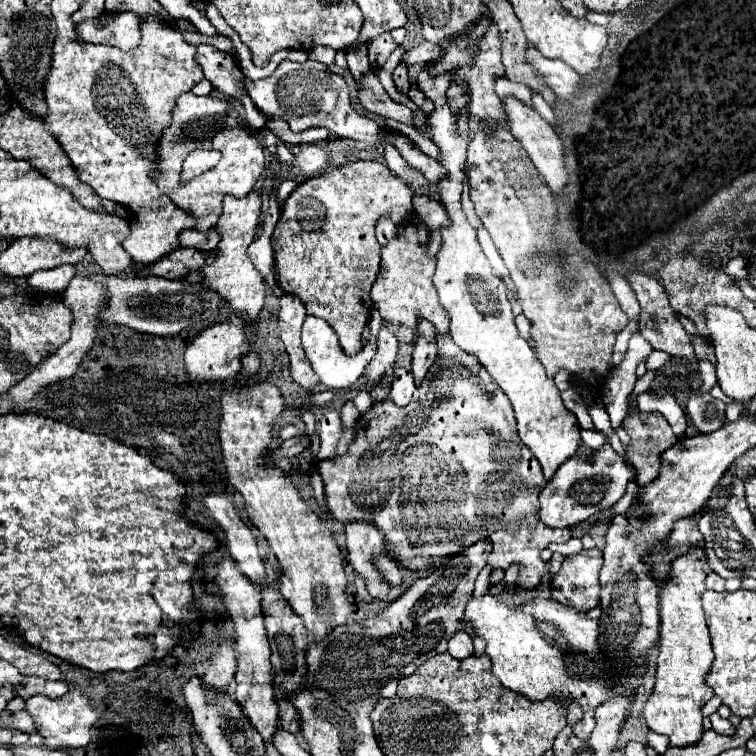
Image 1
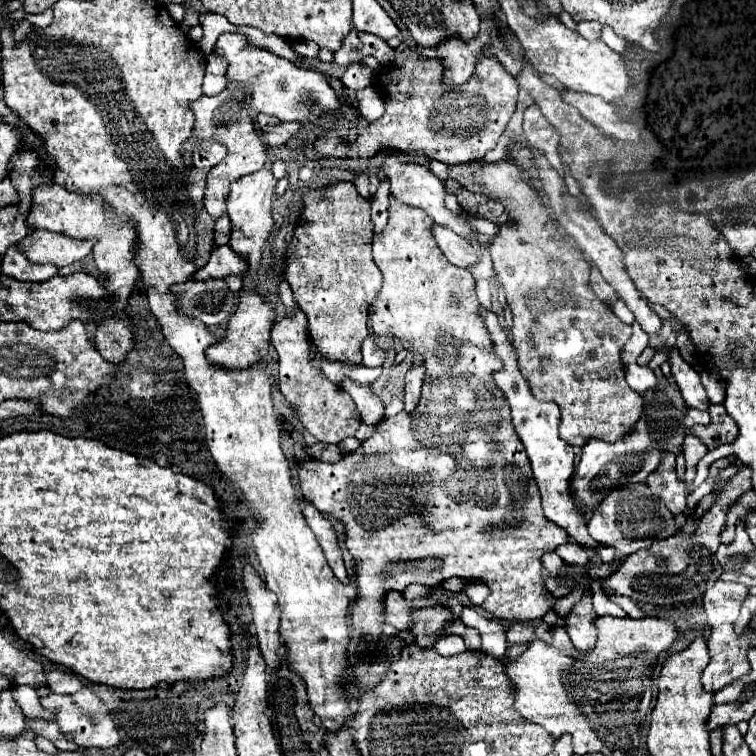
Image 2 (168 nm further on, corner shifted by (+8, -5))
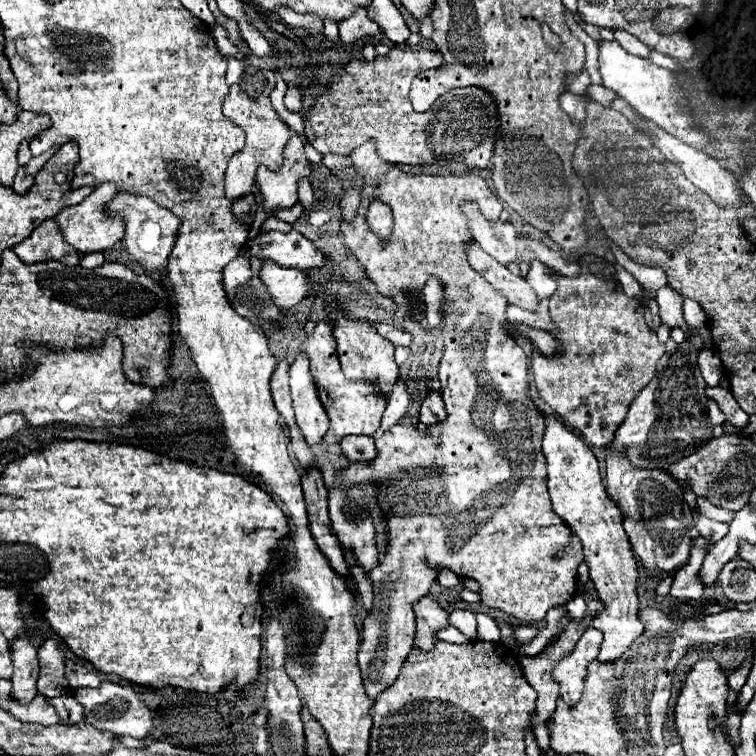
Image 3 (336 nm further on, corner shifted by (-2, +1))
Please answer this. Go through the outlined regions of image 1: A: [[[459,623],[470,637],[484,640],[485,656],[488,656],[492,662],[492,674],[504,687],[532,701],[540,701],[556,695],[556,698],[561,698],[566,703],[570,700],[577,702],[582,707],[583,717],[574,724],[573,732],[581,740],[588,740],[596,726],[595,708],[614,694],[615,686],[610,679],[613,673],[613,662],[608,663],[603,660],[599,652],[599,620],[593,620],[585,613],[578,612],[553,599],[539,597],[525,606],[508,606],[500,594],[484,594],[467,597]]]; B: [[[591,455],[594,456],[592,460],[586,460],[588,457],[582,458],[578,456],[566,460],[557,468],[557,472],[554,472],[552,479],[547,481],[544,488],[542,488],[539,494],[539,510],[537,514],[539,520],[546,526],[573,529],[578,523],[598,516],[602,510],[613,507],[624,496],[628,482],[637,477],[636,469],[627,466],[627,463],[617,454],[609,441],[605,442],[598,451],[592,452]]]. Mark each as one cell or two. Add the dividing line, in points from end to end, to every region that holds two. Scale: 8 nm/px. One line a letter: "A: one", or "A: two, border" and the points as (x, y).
A: one
B: one

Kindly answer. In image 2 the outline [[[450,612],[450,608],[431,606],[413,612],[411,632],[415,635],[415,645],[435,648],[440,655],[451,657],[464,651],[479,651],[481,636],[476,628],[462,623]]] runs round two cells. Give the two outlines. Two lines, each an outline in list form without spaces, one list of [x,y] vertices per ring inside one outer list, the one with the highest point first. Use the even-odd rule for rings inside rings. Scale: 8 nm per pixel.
[[[431,606],[413,612],[411,632],[415,635],[415,645],[423,648],[434,648],[439,635],[457,634],[462,637],[467,650],[479,651],[482,647],[481,636],[476,628],[462,623],[450,612],[450,608]]]
[[[457,634],[437,636],[434,648],[440,653],[440,655],[446,657],[451,657],[453,655],[458,655],[458,653],[464,653],[464,651],[467,651],[464,640],[462,640],[462,637]]]

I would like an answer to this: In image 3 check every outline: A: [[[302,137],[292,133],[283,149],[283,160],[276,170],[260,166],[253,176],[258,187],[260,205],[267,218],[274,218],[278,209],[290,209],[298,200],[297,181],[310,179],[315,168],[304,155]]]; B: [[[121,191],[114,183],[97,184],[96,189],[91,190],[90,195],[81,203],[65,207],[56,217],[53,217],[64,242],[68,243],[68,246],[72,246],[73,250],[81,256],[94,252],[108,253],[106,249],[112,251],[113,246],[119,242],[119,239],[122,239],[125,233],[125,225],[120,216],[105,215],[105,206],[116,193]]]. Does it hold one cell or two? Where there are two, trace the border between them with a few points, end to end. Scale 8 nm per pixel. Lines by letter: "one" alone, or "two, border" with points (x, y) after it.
A: one
B: one

